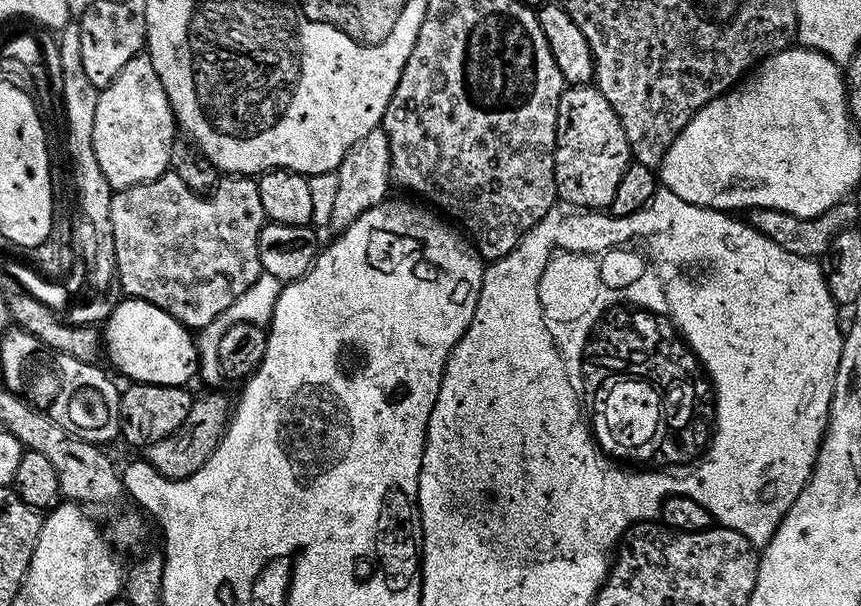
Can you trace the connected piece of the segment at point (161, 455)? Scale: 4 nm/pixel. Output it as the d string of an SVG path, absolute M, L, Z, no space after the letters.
M208 390L205 396L197 395L190 406L190 414L186 414L186 422L182 422L182 426L178 426L174 434L166 434L162 442L154 442L149 448L143 449L143 459L167 480L185 480L204 465L210 454L214 454L225 428L228 427L230 415L230 400L216 391L220 390Z

